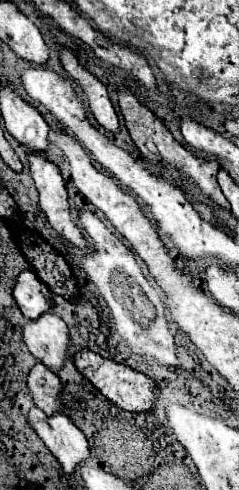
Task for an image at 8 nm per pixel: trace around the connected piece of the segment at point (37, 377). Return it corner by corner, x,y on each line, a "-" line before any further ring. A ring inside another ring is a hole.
36,362
28,372
26,384
28,384
28,390
34,398
34,404
42,412
54,414
54,412
62,410
60,396
58,396
62,384
60,384
60,378
48,366
44,366
42,362

